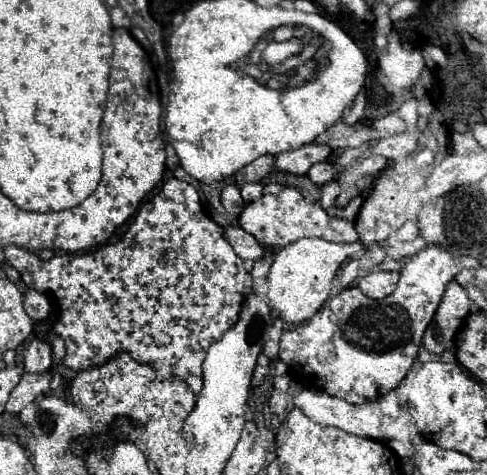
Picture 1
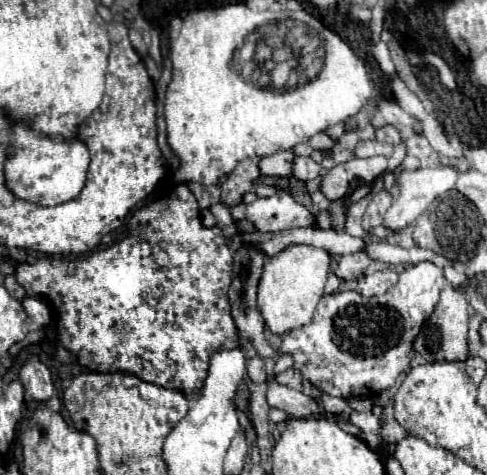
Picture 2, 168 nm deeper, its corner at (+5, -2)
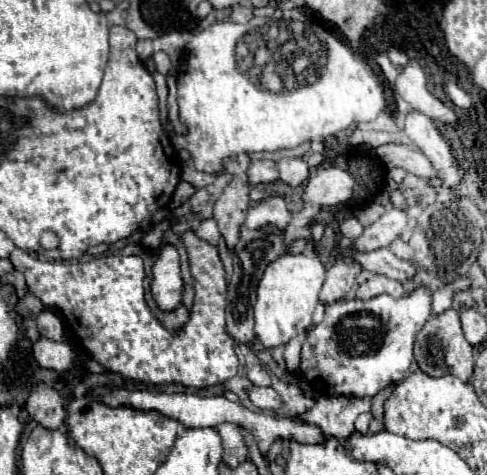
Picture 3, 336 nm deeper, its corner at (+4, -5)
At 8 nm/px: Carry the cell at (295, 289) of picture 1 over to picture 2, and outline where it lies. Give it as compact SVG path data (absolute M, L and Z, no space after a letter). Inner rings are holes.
M307 244L289 246L283 252L265 260L257 302L265 318L265 324L273 334L283 334L311 322L313 312L323 296L323 288L329 276L329 266L331 266L331 254L323 248L315 248Z

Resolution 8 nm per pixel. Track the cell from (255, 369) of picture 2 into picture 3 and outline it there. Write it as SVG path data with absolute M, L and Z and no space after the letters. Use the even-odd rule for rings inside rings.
M254 365L254 367L250 367L248 369L248 379L254 383L254 385L270 385L270 373L268 373L268 369L264 367L264 365Z

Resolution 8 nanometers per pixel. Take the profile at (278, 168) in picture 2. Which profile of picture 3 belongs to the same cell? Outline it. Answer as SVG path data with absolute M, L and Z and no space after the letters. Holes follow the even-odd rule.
M252 161L248 167L248 185L260 185L260 183L272 183L278 179L278 169L274 169L274 161Z

